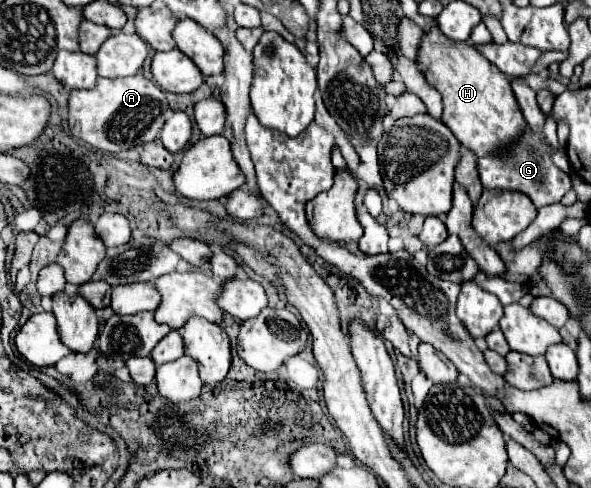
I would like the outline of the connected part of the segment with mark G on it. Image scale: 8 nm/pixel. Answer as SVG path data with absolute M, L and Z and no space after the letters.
M530 129L524 131L520 141L516 141L504 157L482 157L478 159L478 173L484 189L498 189L498 191L520 191L526 193L532 203L540 209L550 203L558 203L564 193L572 187L570 177L560 171L550 157L546 157L546 149L552 149L546 141L538 141Z

